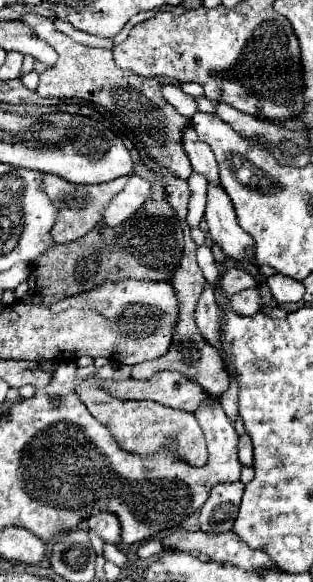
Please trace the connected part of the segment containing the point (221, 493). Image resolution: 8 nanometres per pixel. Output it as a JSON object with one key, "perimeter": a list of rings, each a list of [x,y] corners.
{"perimeter":[[[221,483],[211,489],[209,499],[201,507],[199,531],[203,533],[225,533],[231,531],[235,515],[239,513],[239,503],[243,495],[243,483]]]}

